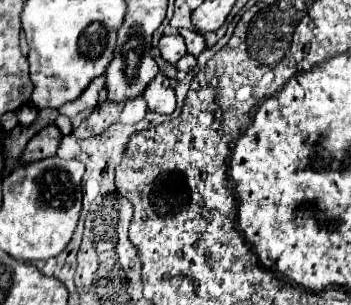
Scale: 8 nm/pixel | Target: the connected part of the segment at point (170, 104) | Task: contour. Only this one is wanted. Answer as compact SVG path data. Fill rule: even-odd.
M158 73L152 83L144 91L144 99L150 107L150 111L170 115L176 109L176 95L174 87L170 85L170 79L164 73Z

